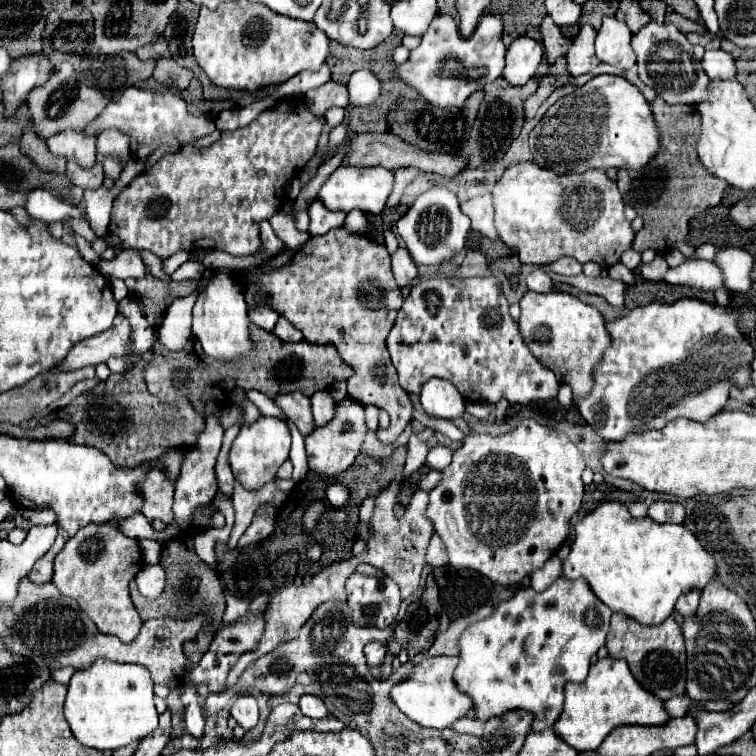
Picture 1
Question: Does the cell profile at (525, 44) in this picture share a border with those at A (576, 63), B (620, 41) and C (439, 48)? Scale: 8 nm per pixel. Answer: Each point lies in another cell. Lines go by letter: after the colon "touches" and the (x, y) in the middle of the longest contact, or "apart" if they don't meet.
A: apart
B: apart
C: touches (504, 61)

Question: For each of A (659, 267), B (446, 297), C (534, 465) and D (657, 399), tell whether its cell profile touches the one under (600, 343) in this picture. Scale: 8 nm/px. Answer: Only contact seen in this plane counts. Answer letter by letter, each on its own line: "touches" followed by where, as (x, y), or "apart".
A: apart
B: touches (534, 356)
C: apart
D: touches (597, 362)

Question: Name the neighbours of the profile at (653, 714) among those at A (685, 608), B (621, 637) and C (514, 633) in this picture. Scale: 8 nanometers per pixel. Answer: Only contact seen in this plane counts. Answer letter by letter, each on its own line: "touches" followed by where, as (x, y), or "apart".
A: apart
B: touches (635, 678)
C: touches (564, 694)

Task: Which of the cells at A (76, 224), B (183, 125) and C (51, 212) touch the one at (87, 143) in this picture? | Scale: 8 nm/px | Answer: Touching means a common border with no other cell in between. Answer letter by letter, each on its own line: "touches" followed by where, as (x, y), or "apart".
A: apart
B: touches (89, 133)
C: apart

